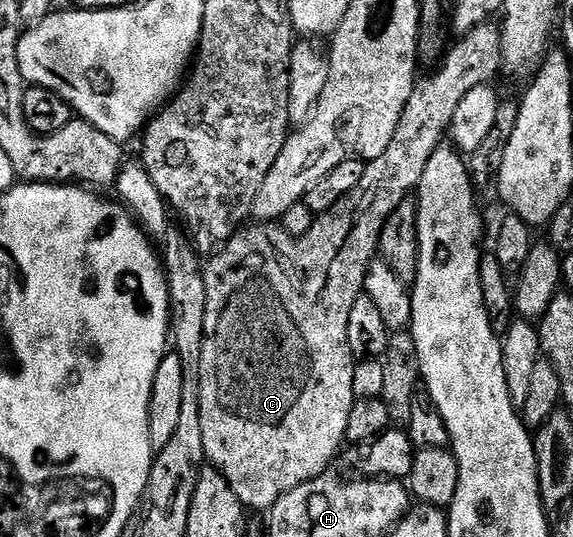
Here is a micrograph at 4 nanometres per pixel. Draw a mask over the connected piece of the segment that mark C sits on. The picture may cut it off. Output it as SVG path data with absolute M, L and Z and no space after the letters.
M490 22L475 26L466 36L456 41L458 44L444 53L443 59L436 65L437 73L430 80L418 79L411 90L411 98L407 98L407 106L403 110L403 118L399 118L399 126L395 126L395 138L391 138L391 146L379 154L379 158L368 161L365 173L359 186L351 190L331 210L320 213L314 219L311 230L302 236L287 234L284 228L273 222L253 222L242 227L231 237L225 247L212 253L204 265L205 281L207 282L207 315L203 321L203 362L199 362L199 415L203 425L203 450L206 461L217 468L231 482L231 490L241 499L246 509L262 508L268 510L283 498L295 486L303 486L303 482L314 480L330 471L333 459L337 456L341 444L346 443L347 418L351 415L351 406L354 402L353 387L355 386L355 358L351 354L351 342L347 342L347 322L351 318L351 306L355 306L355 298L359 298L365 291L365 279L369 273L369 264L379 252L381 231L387 218L399 207L404 200L410 199L416 193L419 182L423 178L423 170L427 170L427 162L431 162L431 154L443 143L449 131L451 122L455 118L455 110L459 102L475 86L493 84L496 76L503 72L501 62L501 29L496 23Z

